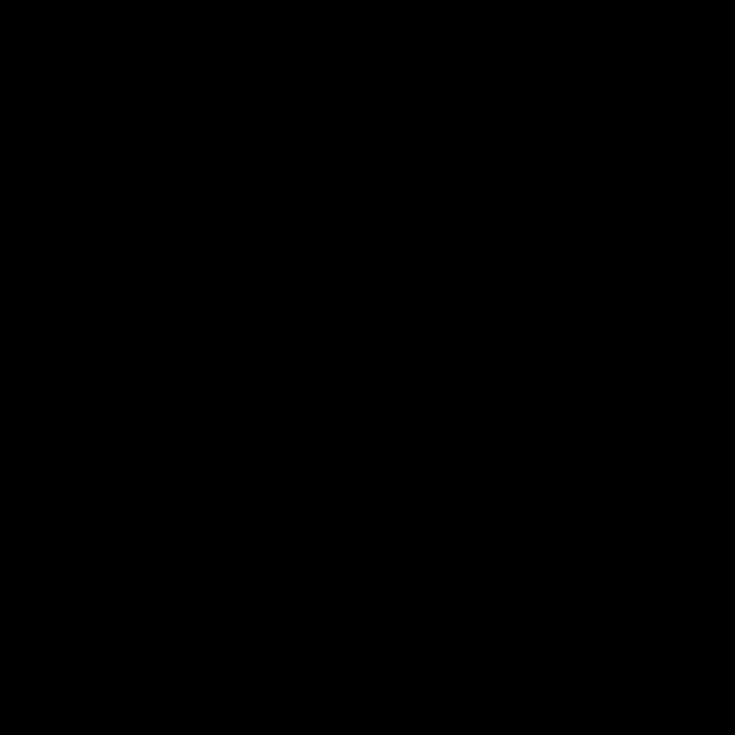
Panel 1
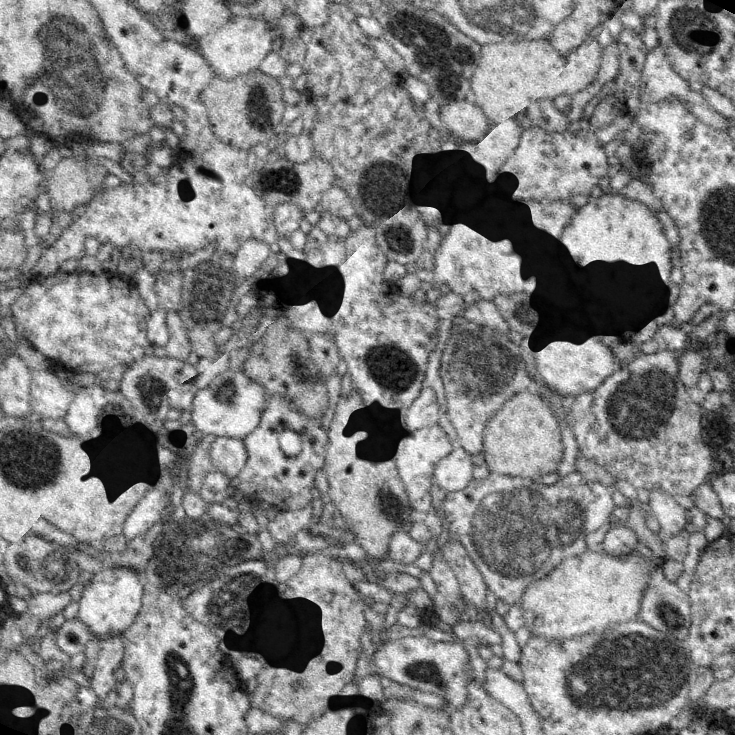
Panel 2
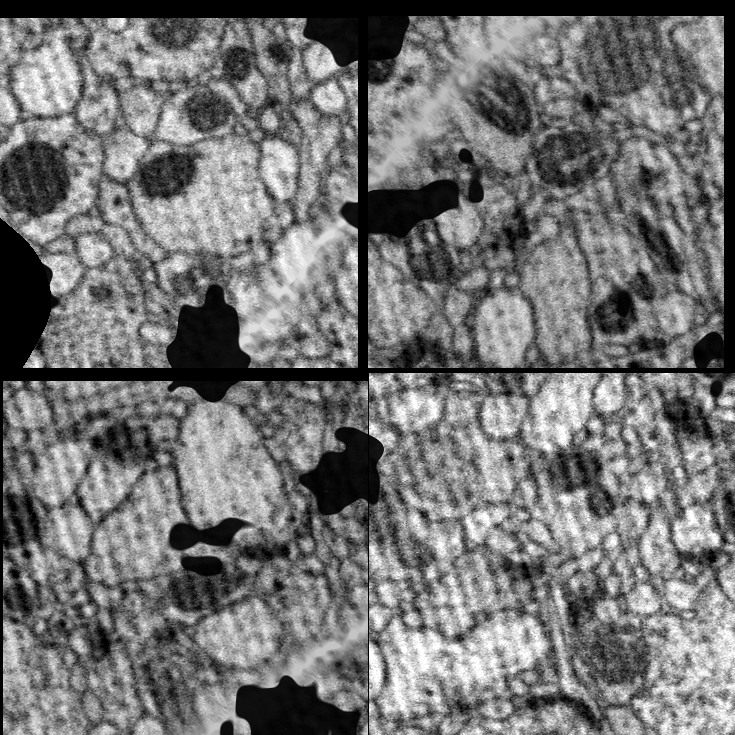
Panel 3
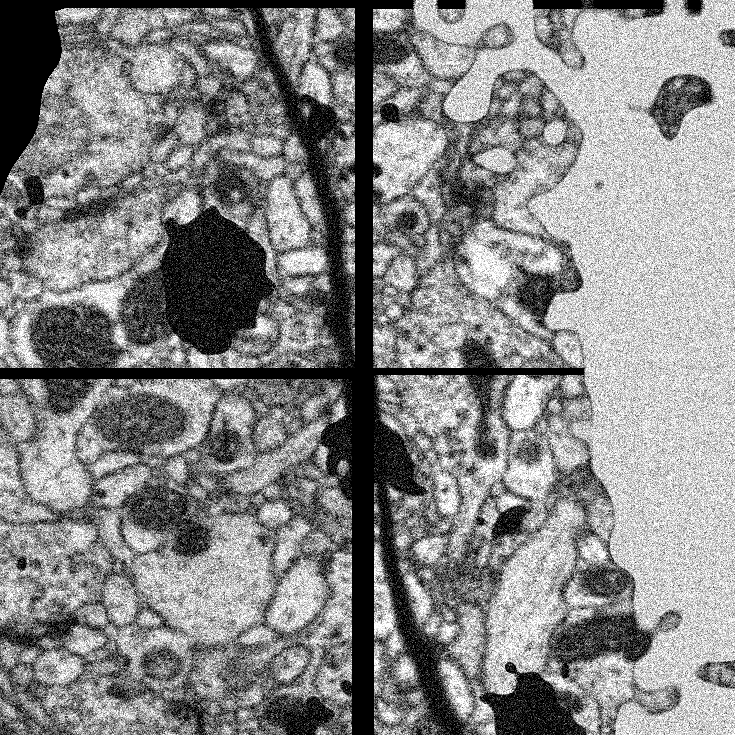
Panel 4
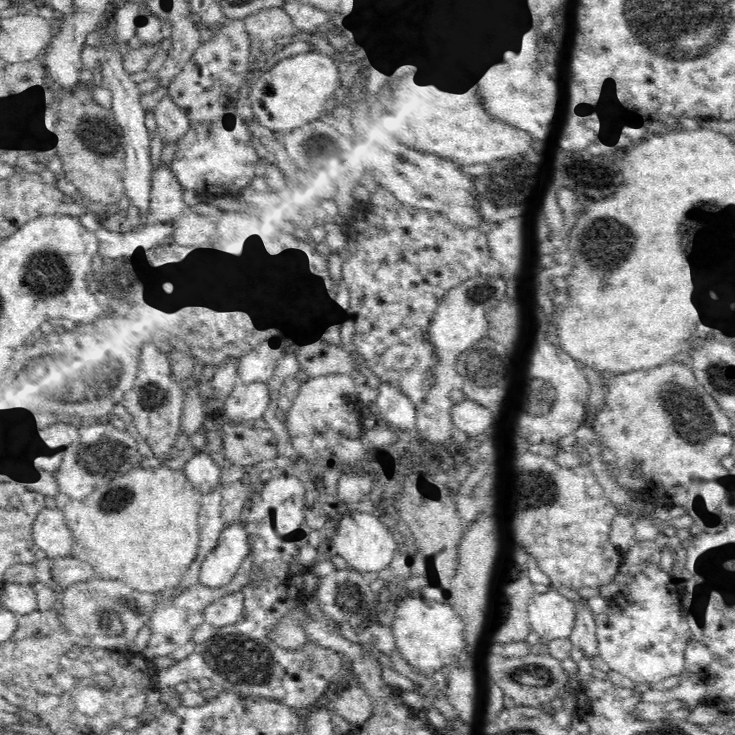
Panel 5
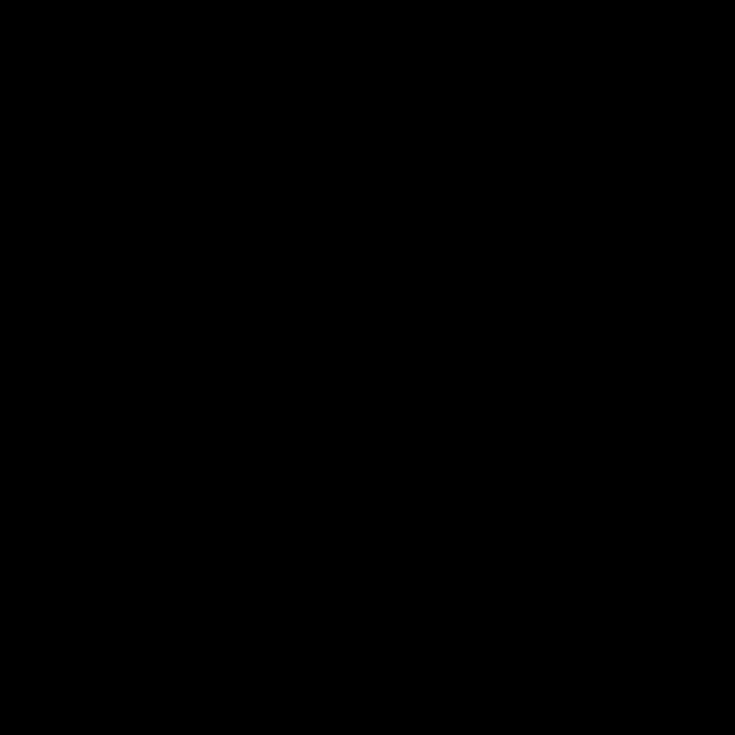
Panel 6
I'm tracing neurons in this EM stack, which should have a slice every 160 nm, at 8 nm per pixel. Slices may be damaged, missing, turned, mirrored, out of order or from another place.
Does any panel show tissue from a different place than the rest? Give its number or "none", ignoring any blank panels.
none

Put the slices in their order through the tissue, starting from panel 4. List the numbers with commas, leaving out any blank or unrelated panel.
4, 5, 3, 2

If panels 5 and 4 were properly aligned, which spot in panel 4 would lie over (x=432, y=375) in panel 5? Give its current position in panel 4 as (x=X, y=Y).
(x=483, y=453)

